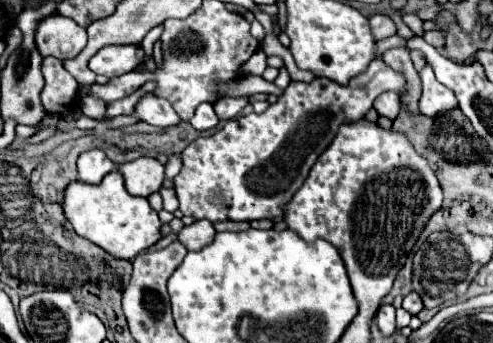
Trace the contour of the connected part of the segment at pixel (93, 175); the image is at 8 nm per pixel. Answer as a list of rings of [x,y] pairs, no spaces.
[[[93,148],[93,150],[87,150],[79,156],[77,168],[79,168],[81,182],[99,184],[105,174],[117,170],[117,164],[113,164],[113,160],[109,160],[105,152],[101,152],[99,148]]]

